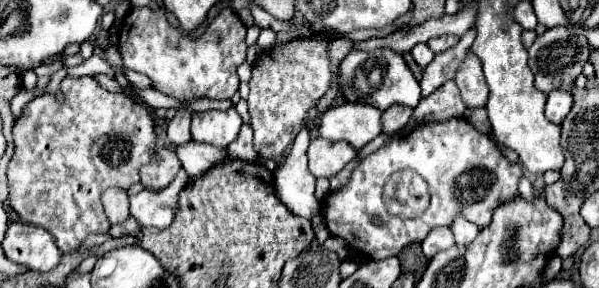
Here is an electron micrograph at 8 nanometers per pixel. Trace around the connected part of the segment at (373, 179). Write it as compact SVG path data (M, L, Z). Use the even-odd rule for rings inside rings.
M449 119L437 125L423 125L421 129L417 129L417 133L411 133L409 137L405 137L405 141L389 141L389 145L383 145L381 149L377 149L377 153L371 153L369 157L365 157L365 161L361 161L361 165L355 169L353 177L349 179L349 185L345 185L345 189L339 189L339 193L327 195L323 219L331 235L345 239L351 247L379 261L379 259L397 255L401 247L413 241L423 241L425 233L429 233L433 227L449 225L449 221L453 221L453 213L461 213L479 229L485 229L491 223L493 211L505 201L513 201L513 197L519 195L521 177L523 177L523 169L519 167L519 163L507 161L493 147L489 135L479 133L465 119ZM403 169L409 169L421 175L429 187L429 207L419 217L413 217L413 219L401 219L397 215L391 215L383 203L385 181L391 177L391 173L403 171Z

